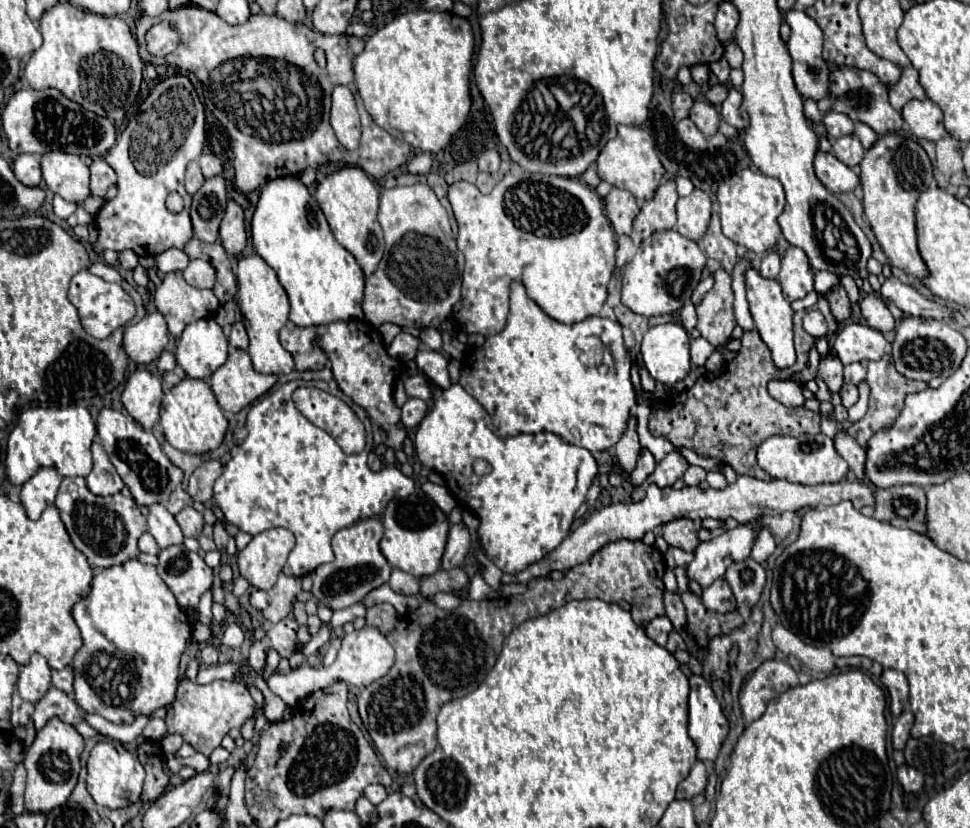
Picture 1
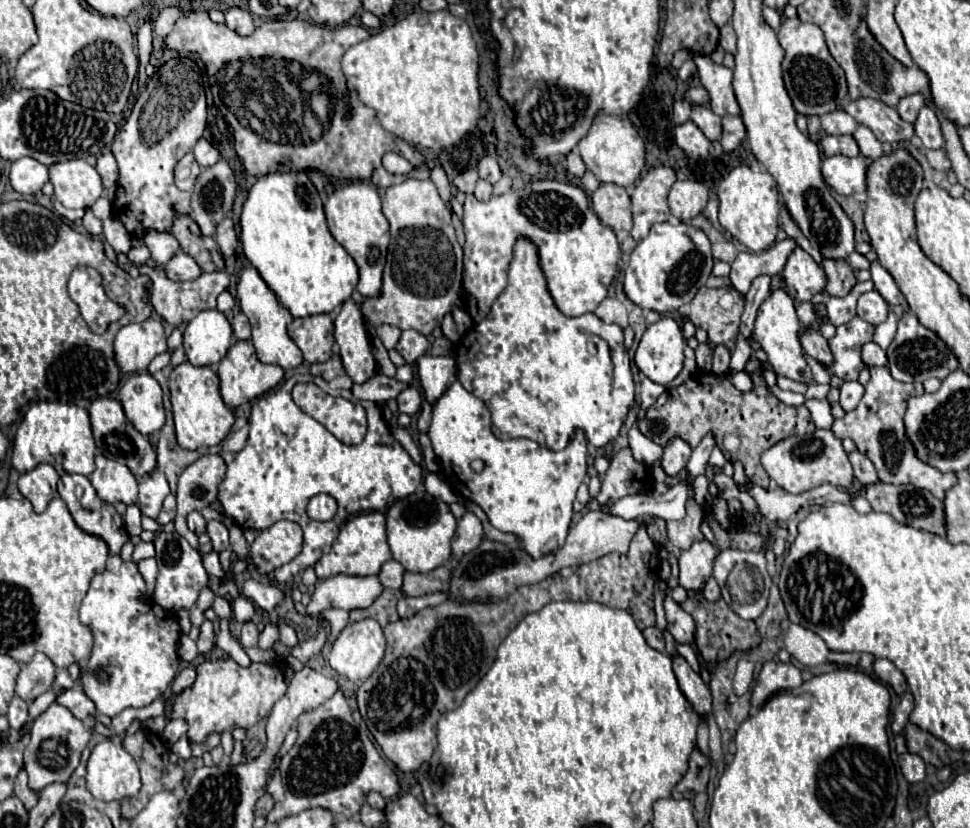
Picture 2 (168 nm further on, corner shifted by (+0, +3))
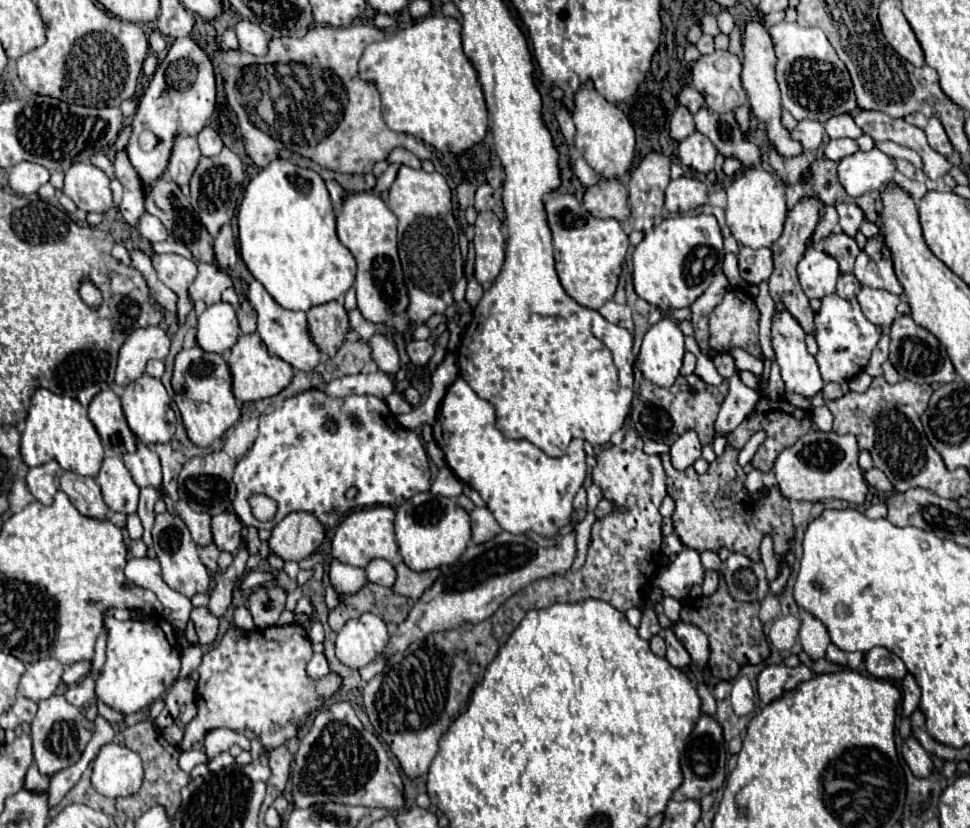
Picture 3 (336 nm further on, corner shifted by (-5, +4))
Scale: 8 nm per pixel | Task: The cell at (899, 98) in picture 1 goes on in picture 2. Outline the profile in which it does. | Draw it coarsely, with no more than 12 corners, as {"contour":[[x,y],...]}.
{"contour":[[910,94],[898,102],[902,120],[914,122],[924,94]]}

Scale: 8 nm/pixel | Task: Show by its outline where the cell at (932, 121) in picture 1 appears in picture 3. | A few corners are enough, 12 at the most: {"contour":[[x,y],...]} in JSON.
{"contour":[[929,119],[925,127],[929,145],[937,153],[951,157],[949,143],[939,119]]}

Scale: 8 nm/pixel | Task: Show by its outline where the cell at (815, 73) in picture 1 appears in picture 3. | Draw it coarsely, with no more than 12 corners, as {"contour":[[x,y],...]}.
{"contour":[[821,29],[769,33],[781,105],[825,123],[859,109],[849,71]]}

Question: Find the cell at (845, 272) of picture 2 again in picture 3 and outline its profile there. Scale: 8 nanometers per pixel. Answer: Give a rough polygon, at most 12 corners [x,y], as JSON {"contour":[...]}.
{"contour":[[835,229],[821,239],[825,253],[851,273],[859,253],[853,237]]}

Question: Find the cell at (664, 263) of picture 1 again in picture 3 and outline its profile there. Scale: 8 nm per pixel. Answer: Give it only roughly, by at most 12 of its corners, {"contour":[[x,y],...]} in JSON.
{"contour":[[713,215],[663,219],[633,251],[639,297],[671,311],[723,267]]}

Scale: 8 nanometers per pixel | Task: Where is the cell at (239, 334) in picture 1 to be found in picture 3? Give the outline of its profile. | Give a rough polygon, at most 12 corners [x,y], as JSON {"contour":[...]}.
{"contour":[[249,301],[241,303],[237,317],[243,333],[257,329],[257,313]]}

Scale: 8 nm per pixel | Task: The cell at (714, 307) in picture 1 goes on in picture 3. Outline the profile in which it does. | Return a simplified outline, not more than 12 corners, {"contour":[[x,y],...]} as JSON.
{"contour":[[727,291],[709,319],[709,347],[739,347],[761,359],[759,311],[747,293]]}

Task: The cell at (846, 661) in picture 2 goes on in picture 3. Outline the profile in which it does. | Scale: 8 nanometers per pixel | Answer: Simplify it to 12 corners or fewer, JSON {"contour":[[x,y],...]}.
{"contour":[[829,645],[827,661],[847,665],[845,651]]}

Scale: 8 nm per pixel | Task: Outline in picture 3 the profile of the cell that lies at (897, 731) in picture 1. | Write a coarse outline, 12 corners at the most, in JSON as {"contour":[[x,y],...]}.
{"contour":[[911,673],[901,681],[903,715],[909,717],[921,699],[921,689]]}

